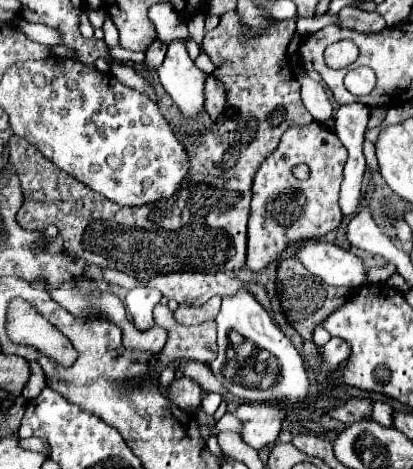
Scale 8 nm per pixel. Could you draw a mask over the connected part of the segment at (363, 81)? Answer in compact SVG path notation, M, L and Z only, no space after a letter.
M359 67L347 73L345 87L353 95L367 95L375 87L375 73L369 67Z

